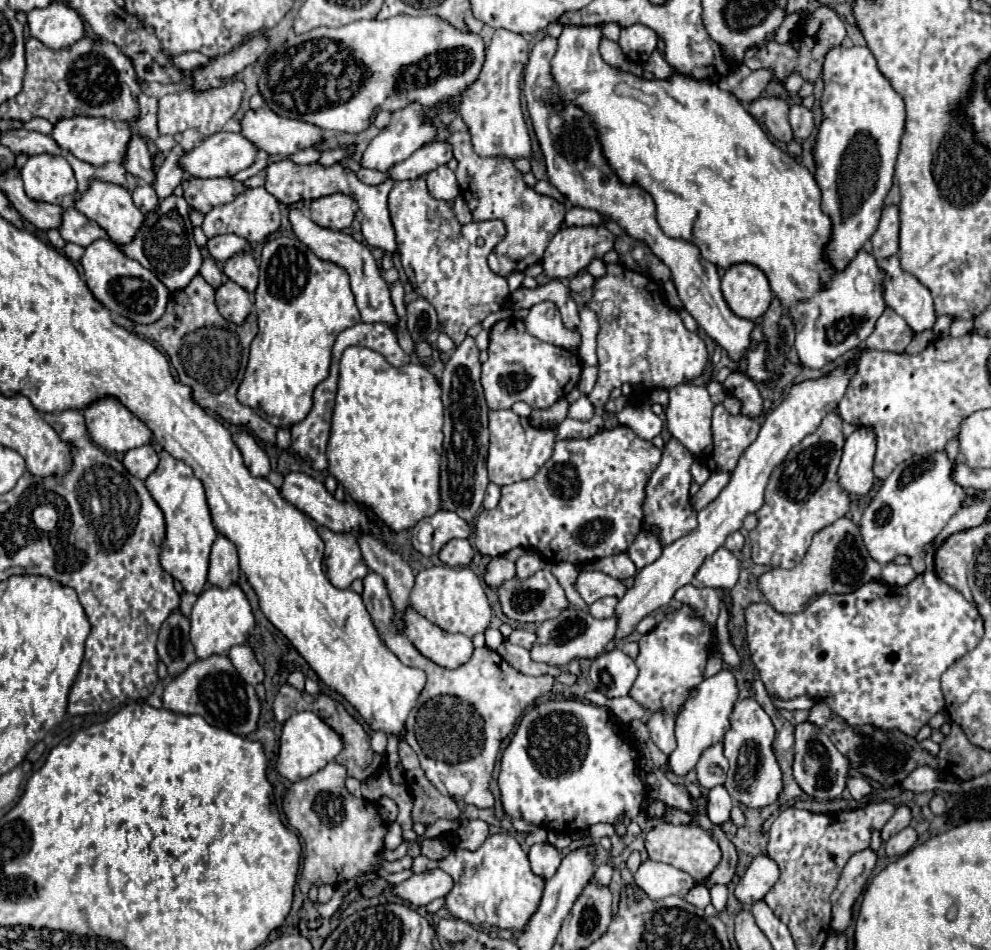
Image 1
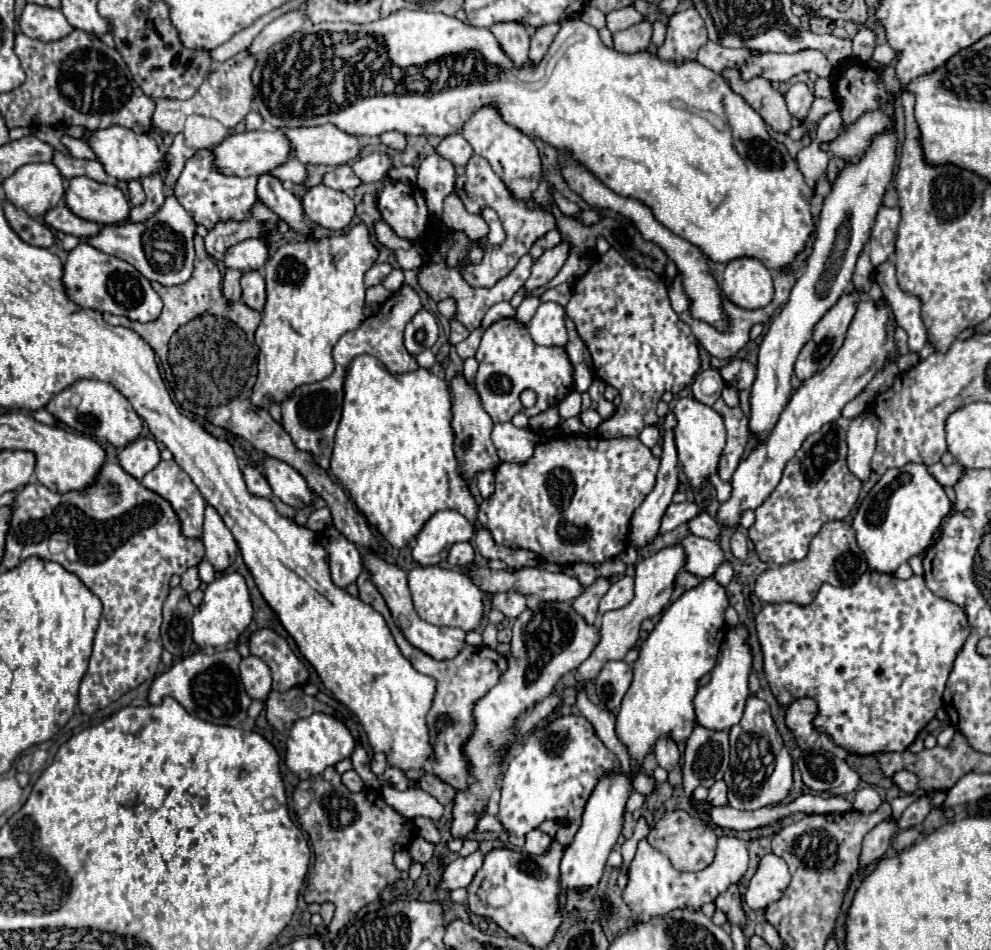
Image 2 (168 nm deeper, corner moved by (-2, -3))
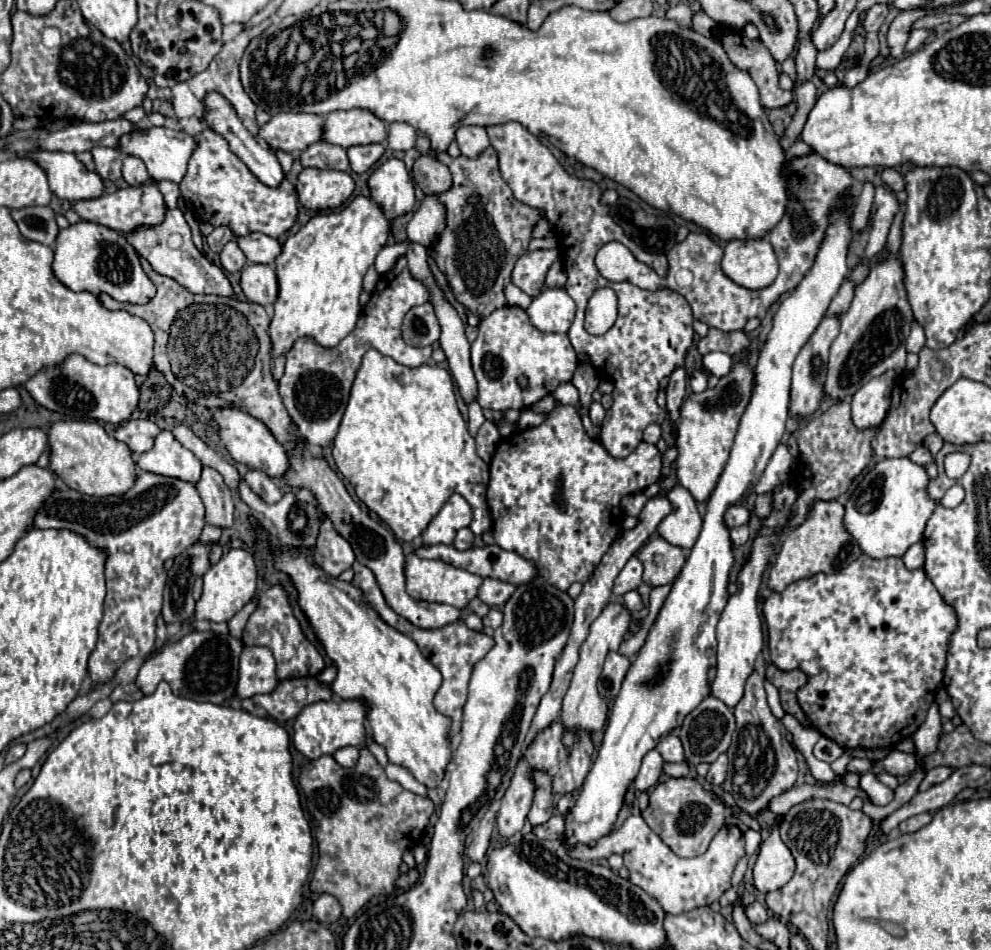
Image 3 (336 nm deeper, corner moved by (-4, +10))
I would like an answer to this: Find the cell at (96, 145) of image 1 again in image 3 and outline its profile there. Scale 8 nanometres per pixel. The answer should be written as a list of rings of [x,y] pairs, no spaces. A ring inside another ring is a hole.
[[[165,127],[135,129],[135,131],[131,131],[131,135],[123,135],[123,139],[119,139],[119,151],[143,159],[153,181],[169,179],[169,181],[179,183],[187,171],[187,161],[189,161],[193,149],[195,149],[193,137],[189,137],[183,131],[173,131],[173,129],[165,129]]]

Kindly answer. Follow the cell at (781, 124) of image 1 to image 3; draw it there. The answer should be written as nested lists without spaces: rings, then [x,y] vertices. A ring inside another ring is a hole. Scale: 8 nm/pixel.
[[[723,27],[723,31],[719,33],[719,41],[721,41],[723,49],[727,51],[727,57],[731,59],[731,63],[735,67],[739,67],[741,71],[747,71],[751,75],[751,79],[755,81],[755,85],[759,87],[763,107],[779,109],[779,107],[785,107],[785,105],[789,105],[793,101],[791,91],[783,91],[779,87],[779,65],[777,65],[773,55],[767,51],[767,47],[759,39],[747,39],[739,29]]]

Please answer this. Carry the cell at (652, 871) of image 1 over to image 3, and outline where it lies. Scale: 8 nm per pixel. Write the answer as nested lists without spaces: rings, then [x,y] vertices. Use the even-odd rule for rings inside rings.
[[[631,815],[619,829],[601,837],[599,843],[591,849],[585,845],[577,845],[567,851],[569,857],[575,859],[603,859],[611,853],[619,853],[625,859],[625,867],[629,869],[629,881],[647,891],[667,913],[685,913],[695,907],[711,905],[717,901],[729,887],[731,875],[741,857],[745,857],[745,837],[739,827],[723,827],[711,841],[705,855],[683,859],[677,857],[661,839],[647,827],[641,815]]]

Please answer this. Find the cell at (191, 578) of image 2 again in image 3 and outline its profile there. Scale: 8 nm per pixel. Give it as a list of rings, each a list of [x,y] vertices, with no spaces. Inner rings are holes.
[[[205,525],[203,527],[203,533],[201,533],[201,541],[207,543],[207,545],[213,545],[221,539],[221,531],[219,527],[211,527],[211,525]]]

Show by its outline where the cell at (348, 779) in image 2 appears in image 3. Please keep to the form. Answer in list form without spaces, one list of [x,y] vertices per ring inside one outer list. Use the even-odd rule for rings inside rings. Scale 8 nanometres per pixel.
[[[343,747],[333,757],[341,767],[355,767],[355,763],[359,759],[359,749],[357,747]]]

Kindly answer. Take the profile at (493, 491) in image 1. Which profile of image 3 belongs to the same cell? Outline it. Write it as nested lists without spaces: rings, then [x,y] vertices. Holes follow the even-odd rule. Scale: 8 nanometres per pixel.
[[[485,421],[485,423],[479,427],[479,433],[477,433],[477,437],[475,437],[475,441],[477,441],[477,455],[479,455],[485,463],[491,461],[499,439],[501,439],[501,435],[499,435],[499,429],[497,429],[495,423]]]

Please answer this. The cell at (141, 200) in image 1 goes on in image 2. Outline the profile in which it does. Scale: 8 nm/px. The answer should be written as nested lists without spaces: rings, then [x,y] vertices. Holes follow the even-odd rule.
[[[129,180],[129,182],[127,182],[127,188],[129,188],[129,202],[131,202],[133,206],[145,202],[145,192],[143,192],[139,180]]]

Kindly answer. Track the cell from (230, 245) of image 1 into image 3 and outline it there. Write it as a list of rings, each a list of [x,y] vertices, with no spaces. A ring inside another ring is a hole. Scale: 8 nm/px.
[[[251,233],[245,237],[237,237],[237,243],[251,263],[271,265],[281,251],[281,245],[277,243],[277,239],[263,235],[263,233]]]

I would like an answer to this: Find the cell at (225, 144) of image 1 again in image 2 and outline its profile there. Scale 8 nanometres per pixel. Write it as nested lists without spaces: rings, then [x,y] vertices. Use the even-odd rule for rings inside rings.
[[[261,128],[255,132],[231,134],[215,148],[215,152],[217,152],[217,168],[221,168],[221,172],[229,172],[233,176],[267,174],[267,172],[275,170],[277,166],[285,164],[293,156],[291,142],[287,140],[285,132],[275,130],[275,128]]]

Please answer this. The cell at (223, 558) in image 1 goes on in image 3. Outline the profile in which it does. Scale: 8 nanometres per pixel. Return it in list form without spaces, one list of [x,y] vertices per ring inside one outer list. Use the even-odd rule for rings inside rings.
[[[203,467],[197,491],[205,505],[205,523],[219,529],[229,529],[233,525],[233,499],[223,477],[215,469]]]

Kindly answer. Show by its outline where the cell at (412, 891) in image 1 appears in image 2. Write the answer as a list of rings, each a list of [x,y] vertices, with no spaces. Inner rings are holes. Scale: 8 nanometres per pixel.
[[[481,850],[469,854],[469,856],[459,856],[457,860],[449,862],[443,868],[443,878],[441,878],[441,888],[445,890],[455,890],[455,888],[467,888],[477,874],[477,870],[483,864],[483,854]]]

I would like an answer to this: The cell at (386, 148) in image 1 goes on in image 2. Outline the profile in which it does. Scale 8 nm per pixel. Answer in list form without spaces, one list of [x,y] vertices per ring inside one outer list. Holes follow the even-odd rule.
[[[373,152],[369,156],[355,160],[355,164],[351,168],[363,184],[369,184],[369,182],[379,182],[383,176],[387,176],[387,170],[391,168],[391,160],[387,154]]]

